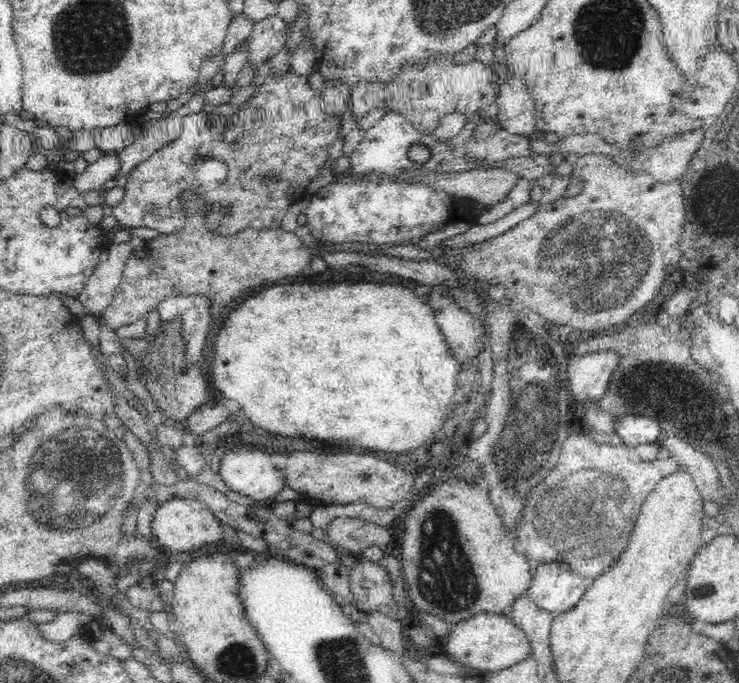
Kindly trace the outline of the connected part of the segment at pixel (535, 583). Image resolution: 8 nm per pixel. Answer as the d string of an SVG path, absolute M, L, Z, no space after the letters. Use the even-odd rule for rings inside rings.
M548 562L537 567L526 593L541 610L556 616L577 606L588 586L566 562Z

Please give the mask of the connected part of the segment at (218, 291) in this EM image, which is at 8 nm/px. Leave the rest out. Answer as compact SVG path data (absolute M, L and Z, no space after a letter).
M185 190L182 192L182 205L184 205L184 212L186 215L186 224L181 231L178 231L174 234L169 235L158 235L156 238L150 239L145 242L142 247L135 248L129 255L129 259L126 262L126 266L124 268L124 272L122 272L122 278L118 284L118 288L114 290L114 298L110 300L110 304L106 307L106 310L103 312L103 324L107 326L110 330L119 330L120 328L126 328L128 325L136 322L136 320L140 320L140 318L144 318L148 316L148 312L151 310L157 310L158 302L162 302L166 296L178 296L181 294L182 296L196 296L199 294L200 296L207 296L210 299L211 304L211 317L218 318L228 306L232 306L234 304L234 299L240 296L242 299L246 292L254 292L256 286L260 286L260 284L264 284L264 282L276 282L276 280L280 280L281 278L286 278L286 276L296 276L299 272L302 272L305 268L310 267L310 260L312 260L313 255L311 252L303 245L303 242L299 239L299 236L294 232L289 232L282 227L274 228L274 229L266 229L266 230L256 230L256 229L244 229L236 234L232 234L232 236L224 236L220 233L216 233L214 231L210 231L206 225L204 225L204 218L206 213L210 211L211 206L205 200L201 199L197 194L195 194L191 190Z

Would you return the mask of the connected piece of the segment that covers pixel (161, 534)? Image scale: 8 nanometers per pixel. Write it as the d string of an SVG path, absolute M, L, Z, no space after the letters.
M176 496L158 504L151 522L151 532L159 546L166 546L174 552L186 552L197 550L205 545L222 542L226 538L223 525L206 506L206 503Z

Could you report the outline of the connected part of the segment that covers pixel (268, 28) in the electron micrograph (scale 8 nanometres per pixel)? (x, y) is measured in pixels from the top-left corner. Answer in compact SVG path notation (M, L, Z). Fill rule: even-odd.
M278 15L255 23L247 38L247 62L258 68L265 60L272 59L284 48L289 35L289 24L290 22L284 22Z

